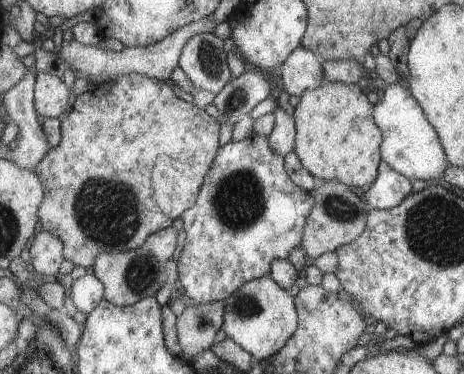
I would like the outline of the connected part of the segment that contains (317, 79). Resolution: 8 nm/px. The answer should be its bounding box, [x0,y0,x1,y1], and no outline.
[279,46,325,97]

